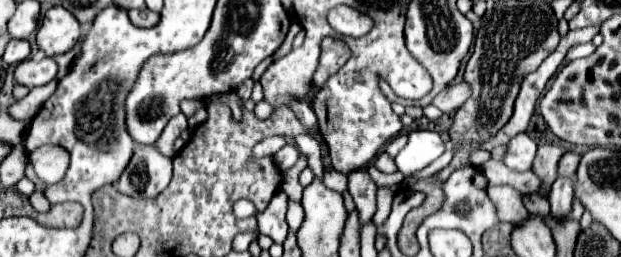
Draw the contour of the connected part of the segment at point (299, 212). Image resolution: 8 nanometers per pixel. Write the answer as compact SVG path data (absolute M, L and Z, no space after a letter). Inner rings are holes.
M289 202L289 210L287 210L289 230L291 230L291 232L297 232L297 230L301 228L301 222L303 222L303 208L301 208L301 204Z

